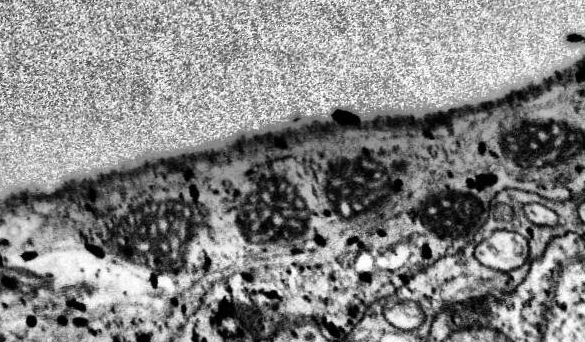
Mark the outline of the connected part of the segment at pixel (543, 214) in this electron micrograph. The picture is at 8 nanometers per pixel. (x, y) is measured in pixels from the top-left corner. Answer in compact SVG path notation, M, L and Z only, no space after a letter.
M526 203L524 213L536 225L556 225L556 213L552 209L540 205L540 203Z

